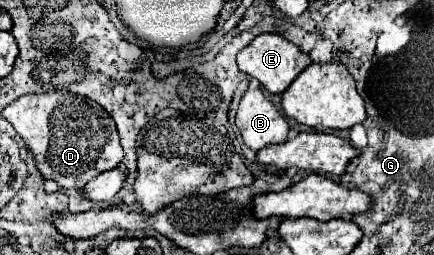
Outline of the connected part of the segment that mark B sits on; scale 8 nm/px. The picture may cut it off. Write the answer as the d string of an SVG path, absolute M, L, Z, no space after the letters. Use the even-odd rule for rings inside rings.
M248 89L236 113L236 127L252 151L272 143L284 143L290 131L286 117L270 103L260 89Z

